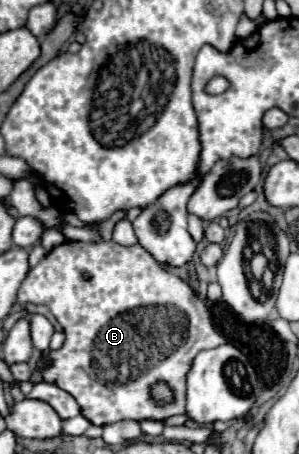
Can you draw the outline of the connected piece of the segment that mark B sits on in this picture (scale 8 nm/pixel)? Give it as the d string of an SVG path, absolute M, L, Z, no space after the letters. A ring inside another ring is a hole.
M122 212L100 224L102 242L64 242L56 246L30 270L18 292L20 304L46 304L66 334L62 348L52 350L50 358L46 358L48 364L42 368L44 382L56 384L72 394L82 408L82 414L96 426L120 420L164 420L174 414L184 414L186 372L190 370L194 356L200 350L226 344L226 338L212 324L206 304L184 280L164 270L142 246L126 248L112 242L112 226L122 218L120 214ZM84 274L88 274L90 280L86 280ZM138 354L144 358L142 366L138 366ZM154 382L166 382L174 394L174 400L162 406L152 404L150 388Z

